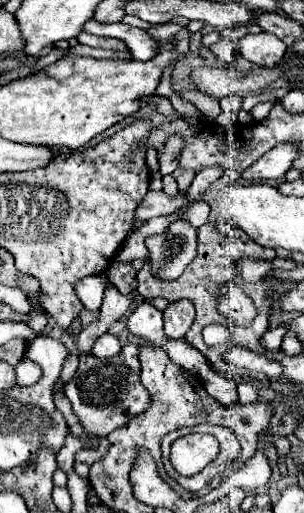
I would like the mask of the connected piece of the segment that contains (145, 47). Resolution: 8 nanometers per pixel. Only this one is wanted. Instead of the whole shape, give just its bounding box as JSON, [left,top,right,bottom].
[83,20,157,60]

